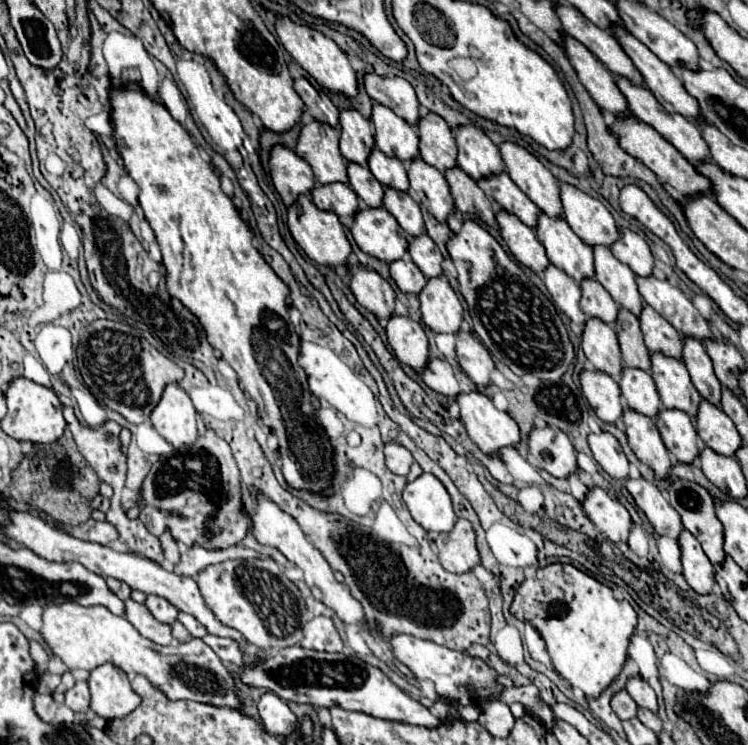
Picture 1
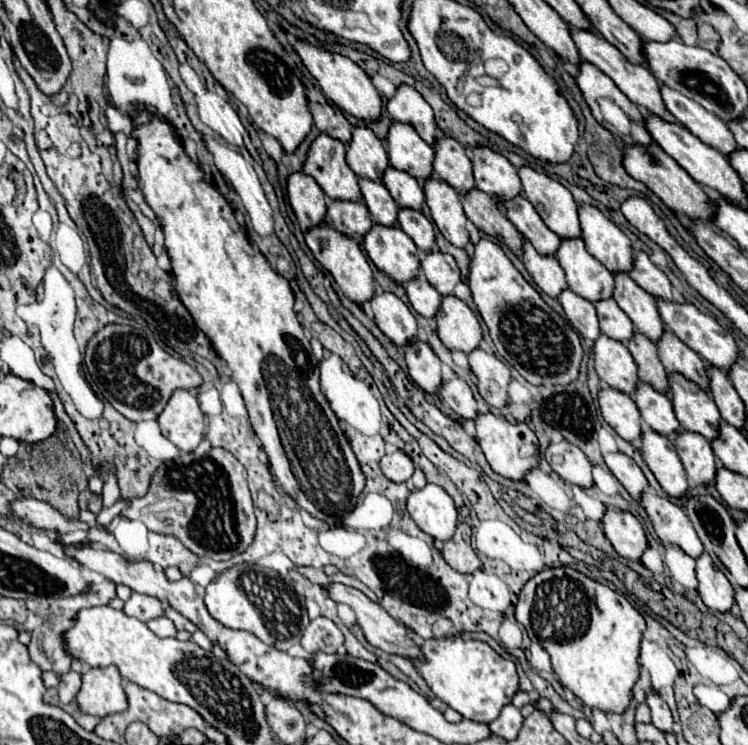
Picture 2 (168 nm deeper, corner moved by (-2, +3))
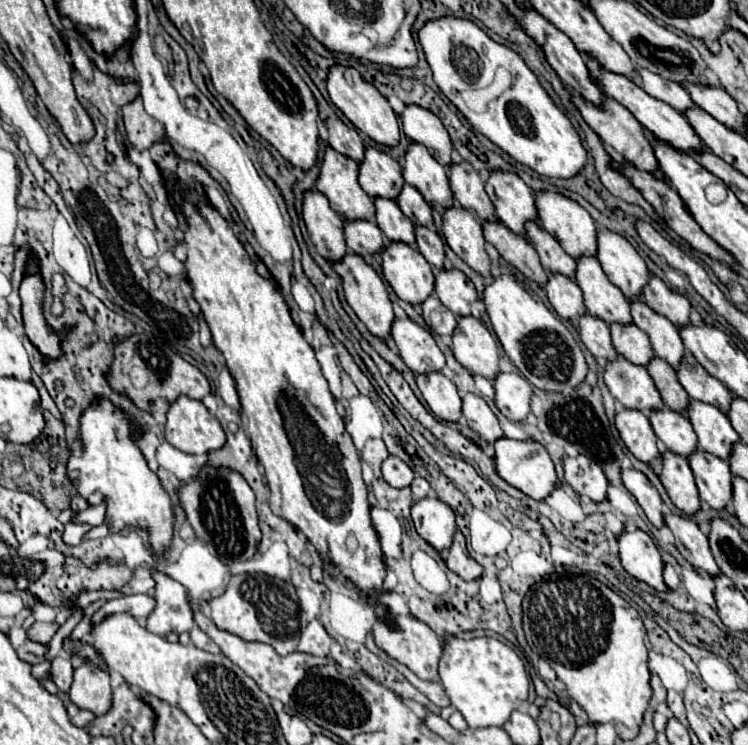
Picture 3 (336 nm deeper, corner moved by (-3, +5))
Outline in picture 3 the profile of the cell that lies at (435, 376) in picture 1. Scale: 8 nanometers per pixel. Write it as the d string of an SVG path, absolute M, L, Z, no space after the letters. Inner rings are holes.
M468 392L462 398L462 416L466 418L466 424L478 432L486 442L494 442L496 438L504 436L502 428L498 424L498 418L490 410L490 406L480 398L478 394Z

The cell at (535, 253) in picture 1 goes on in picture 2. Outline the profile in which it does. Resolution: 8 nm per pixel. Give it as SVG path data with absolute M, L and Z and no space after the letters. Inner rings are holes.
M525 242L523 244L523 264L527 268L527 272L531 274L533 282L551 298L559 298L559 294L563 290L567 290L567 282L565 282L565 272L561 268L561 264L549 256L543 258L541 254L537 254L537 250Z

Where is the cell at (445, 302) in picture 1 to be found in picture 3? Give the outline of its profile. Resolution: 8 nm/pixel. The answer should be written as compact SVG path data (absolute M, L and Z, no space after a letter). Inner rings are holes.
M458 316L458 326L452 334L452 352L454 352L454 358L470 372L478 372L482 374L484 378L494 378L500 368L498 368L498 348L496 348L496 342L492 338L492 334L486 330L486 326L476 320L474 316Z

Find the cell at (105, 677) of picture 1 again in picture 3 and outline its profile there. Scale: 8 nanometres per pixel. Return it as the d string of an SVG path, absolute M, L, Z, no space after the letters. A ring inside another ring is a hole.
M84 664L74 670L74 684L70 688L70 700L92 714L106 714L112 702L110 674L100 668L92 668L92 664Z

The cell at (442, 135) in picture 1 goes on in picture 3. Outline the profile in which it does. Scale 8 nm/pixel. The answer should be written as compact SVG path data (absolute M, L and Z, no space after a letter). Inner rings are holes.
M452 162L448 166L448 180L460 206L472 210L480 220L496 220L494 206L484 192L484 182L470 162Z

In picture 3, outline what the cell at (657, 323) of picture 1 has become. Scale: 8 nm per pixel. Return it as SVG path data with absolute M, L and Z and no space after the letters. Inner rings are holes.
M686 354L682 358L676 374L678 374L680 384L684 386L684 390L688 392L688 396L692 400L708 402L708 404L714 404L716 408L720 408L722 412L728 412L730 400L732 400L730 392L726 390L726 386L720 380L710 376L692 354Z

